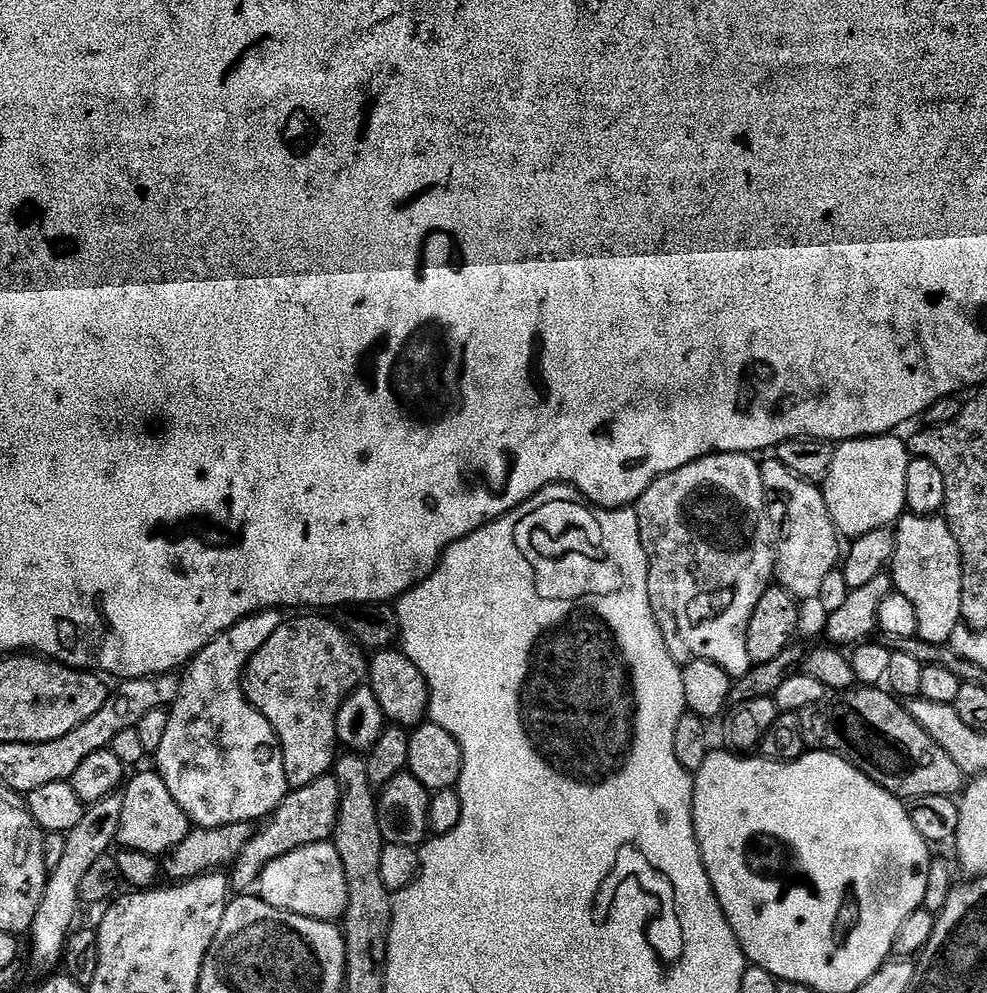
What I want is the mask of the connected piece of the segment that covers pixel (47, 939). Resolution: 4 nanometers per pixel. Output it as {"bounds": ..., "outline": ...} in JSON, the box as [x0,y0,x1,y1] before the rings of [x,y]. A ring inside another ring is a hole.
{"bounds":[30,794,123,974],"outline":[[[117,794],[102,798],[102,802],[89,804],[82,814],[82,822],[67,832],[62,850],[62,862],[51,869],[48,881],[42,894],[42,902],[38,902],[38,914],[34,914],[34,922],[30,929],[32,936],[32,964],[43,974],[52,974],[61,967],[64,958],[64,947],[68,937],[77,923],[76,911],[82,908],[78,886],[82,886],[82,877],[88,873],[90,866],[98,862],[98,858],[109,855],[111,844],[117,843],[118,826],[122,822],[123,795]]]}

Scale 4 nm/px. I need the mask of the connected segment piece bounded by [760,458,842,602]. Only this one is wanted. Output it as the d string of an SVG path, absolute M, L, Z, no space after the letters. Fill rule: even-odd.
M768 458L768 461L763 461L760 464L760 473L762 474L765 493L771 499L773 496L780 503L780 541L777 539L774 544L775 583L796 597L797 601L815 601L822 590L822 582L826 582L826 578L831 572L837 571L838 561L842 556L842 544L840 548L842 540L828 513L823 491L817 485L811 484L809 480L798 478L790 470L786 470L786 466L782 466L782 462L778 462L774 458Z

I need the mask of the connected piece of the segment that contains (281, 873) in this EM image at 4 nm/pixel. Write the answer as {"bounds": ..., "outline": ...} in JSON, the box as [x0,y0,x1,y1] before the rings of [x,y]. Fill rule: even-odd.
{"bounds":[258,843,348,922],"outline":[[[335,843],[302,846],[266,866],[258,881],[258,895],[270,906],[306,918],[336,922],[348,909],[348,887]]]}

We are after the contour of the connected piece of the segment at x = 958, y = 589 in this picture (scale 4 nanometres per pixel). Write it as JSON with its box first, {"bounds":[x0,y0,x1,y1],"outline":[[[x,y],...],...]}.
{"bounds":[892,516,962,646],"outline":[[[935,516],[900,517],[894,528],[896,545],[892,550],[892,587],[901,592],[918,614],[919,639],[944,646],[962,622],[962,558],[947,519]]]}

